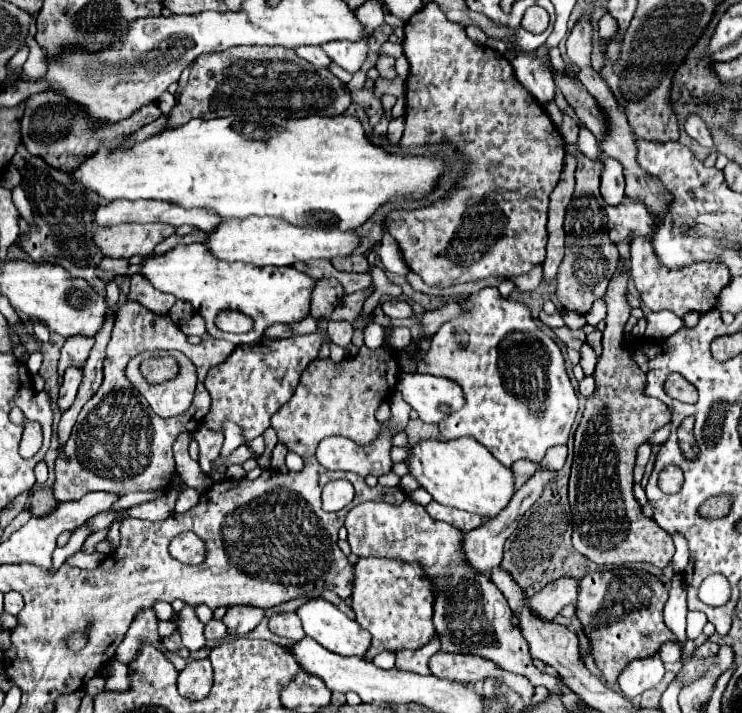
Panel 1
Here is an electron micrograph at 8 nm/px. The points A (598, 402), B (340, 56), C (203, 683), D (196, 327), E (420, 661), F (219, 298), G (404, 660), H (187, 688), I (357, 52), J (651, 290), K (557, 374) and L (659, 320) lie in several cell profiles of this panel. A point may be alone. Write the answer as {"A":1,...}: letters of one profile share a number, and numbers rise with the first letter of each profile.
{"A":1,"B":2,"C":3,"D":4,"E":5,"F":6,"G":5,"H":3,"I":2,"J":7,"K":8,"L":9}

